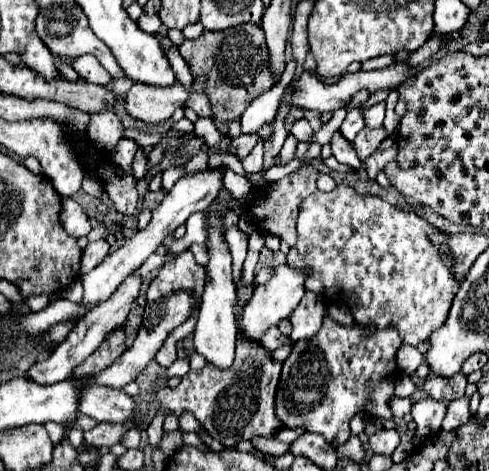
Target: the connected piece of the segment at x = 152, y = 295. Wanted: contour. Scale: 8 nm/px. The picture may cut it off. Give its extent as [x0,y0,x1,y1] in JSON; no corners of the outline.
[146,253,206,303]

